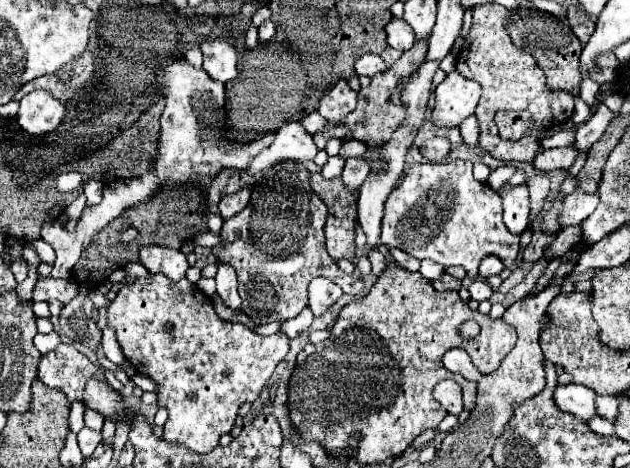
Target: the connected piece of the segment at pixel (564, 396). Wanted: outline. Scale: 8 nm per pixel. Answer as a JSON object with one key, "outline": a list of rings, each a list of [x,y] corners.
{"outline":[[[557,385],[555,393],[553,393],[553,399],[555,399],[555,405],[557,409],[561,411],[567,411],[567,413],[573,413],[577,415],[579,419],[583,421],[589,421],[591,417],[595,417],[595,391],[589,389],[589,387],[583,387],[583,385]]]}

